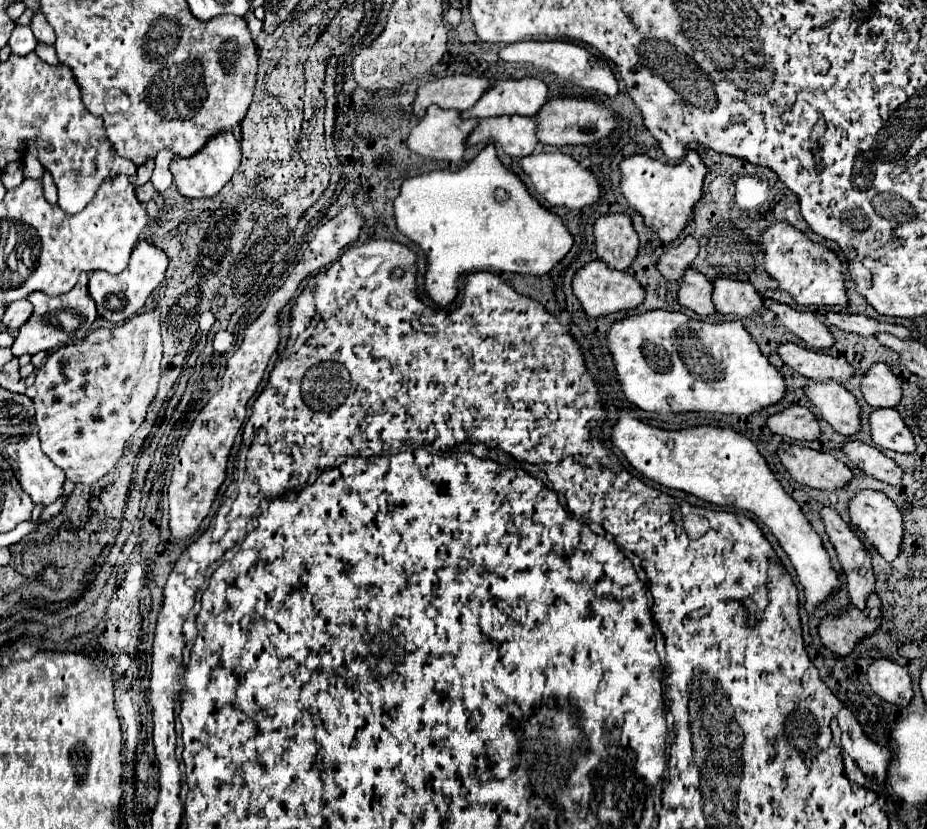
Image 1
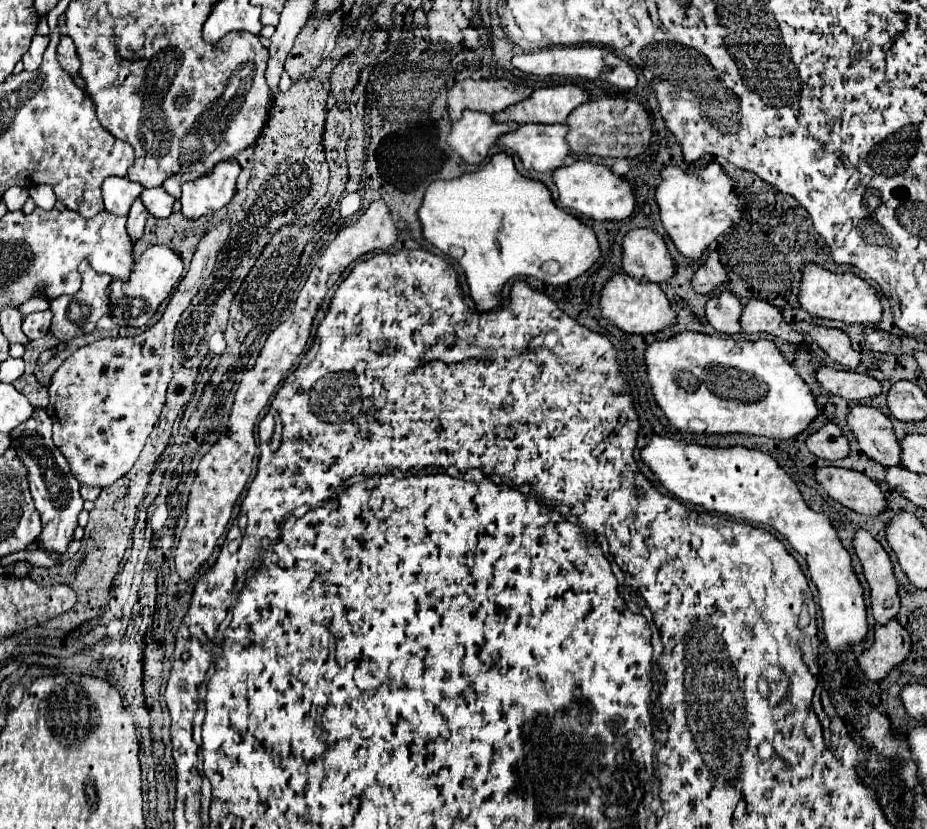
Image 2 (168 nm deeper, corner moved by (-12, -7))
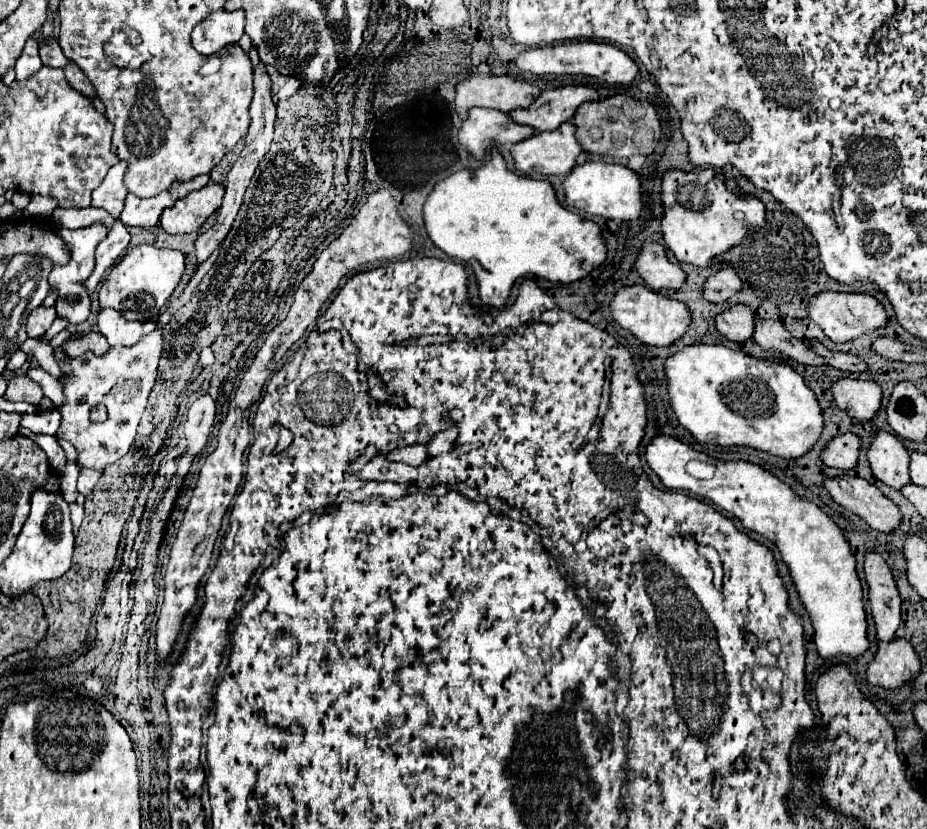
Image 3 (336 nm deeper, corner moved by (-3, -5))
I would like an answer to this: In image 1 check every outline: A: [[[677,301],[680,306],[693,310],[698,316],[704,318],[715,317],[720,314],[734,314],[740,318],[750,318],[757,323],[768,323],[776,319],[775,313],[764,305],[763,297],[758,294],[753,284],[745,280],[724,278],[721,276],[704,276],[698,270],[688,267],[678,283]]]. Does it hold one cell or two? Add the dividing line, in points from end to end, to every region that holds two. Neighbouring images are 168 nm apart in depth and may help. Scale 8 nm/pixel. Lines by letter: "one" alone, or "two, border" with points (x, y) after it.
A: two, border (711, 278), (709, 280), (712, 285), (711, 300), (716, 311)

